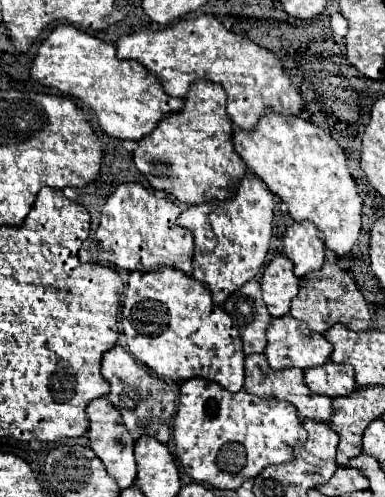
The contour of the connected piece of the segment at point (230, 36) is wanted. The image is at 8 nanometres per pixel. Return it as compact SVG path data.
M214 17L184 19L174 23L174 25L168 25L164 29L156 29L156 31L140 29L140 31L126 33L116 41L116 51L118 51L120 59L140 61L148 71L156 73L164 91L172 97L184 97L188 87L190 87L190 81L196 81L198 77L204 77L204 79L210 79L210 81L222 85L226 91L226 97L228 97L228 107L226 107L228 117L238 129L254 129L264 107L272 107L274 111L284 113L284 115L300 115L304 109L302 97L300 97L298 89L292 85L292 81L288 79L288 75L284 73L280 59L272 51L256 45L254 41L228 31Z

